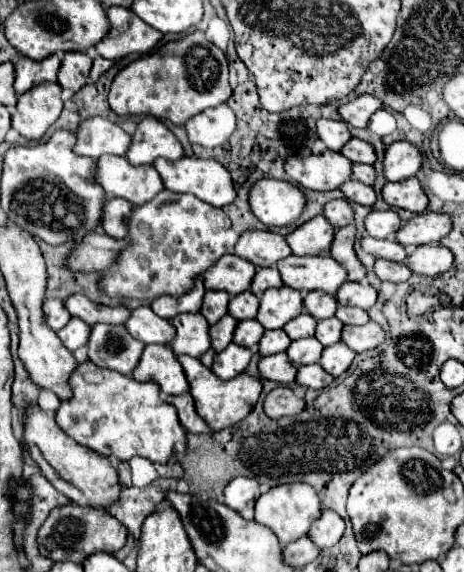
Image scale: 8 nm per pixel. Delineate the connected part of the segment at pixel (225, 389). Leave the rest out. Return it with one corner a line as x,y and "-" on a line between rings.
178,355
176,359
180,361
180,365
182,365
184,373
186,373
186,379
190,383
190,393
196,399
198,415
208,423
210,429
220,431
220,429
232,427
234,423
242,421
252,411
252,407
256,405
256,401
260,397
260,391
262,391
260,379
250,377
246,373
240,373
238,377
234,377
230,381
222,381
208,367
204,367
198,359
194,359
194,357

